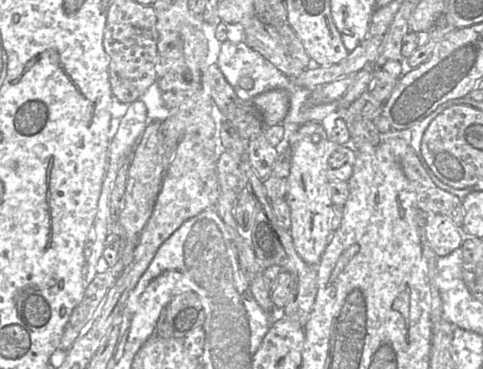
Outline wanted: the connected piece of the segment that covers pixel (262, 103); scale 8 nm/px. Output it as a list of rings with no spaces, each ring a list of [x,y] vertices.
[[[281,89],[261,93],[251,101],[265,127],[282,124],[290,107],[289,94]]]

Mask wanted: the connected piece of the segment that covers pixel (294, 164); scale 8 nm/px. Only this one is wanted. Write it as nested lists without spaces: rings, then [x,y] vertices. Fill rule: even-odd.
[[[320,122],[300,125],[288,139],[292,151],[291,168],[285,200],[290,207],[290,234],[299,256],[316,267],[332,234],[332,206],[330,181],[327,177],[327,134]]]

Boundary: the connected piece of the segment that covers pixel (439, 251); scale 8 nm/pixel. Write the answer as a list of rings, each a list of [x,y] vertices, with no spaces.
[[[437,213],[426,214],[426,241],[438,257],[447,256],[461,247],[466,238],[461,227],[449,218]]]

